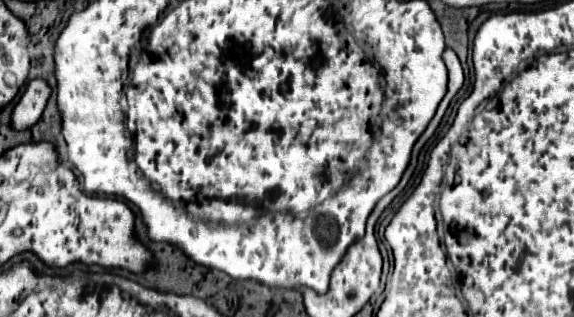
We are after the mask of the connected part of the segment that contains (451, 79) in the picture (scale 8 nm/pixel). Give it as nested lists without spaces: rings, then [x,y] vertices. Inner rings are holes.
[[[446,48],[446,50],[444,50],[442,60],[444,60],[444,64],[446,64],[446,68],[448,68],[448,92],[446,92],[446,98],[442,100],[442,104],[440,104],[440,108],[438,108],[438,112],[436,112],[436,116],[434,116],[432,124],[430,124],[430,126],[428,126],[428,130],[422,134],[422,138],[420,138],[420,142],[418,142],[416,146],[424,146],[424,142],[426,142],[426,140],[434,134],[434,130],[438,128],[440,118],[444,116],[444,112],[446,112],[448,104],[450,104],[450,100],[454,98],[454,94],[460,90],[460,86],[462,86],[462,82],[464,82],[462,64],[460,64],[460,60],[458,60],[458,56],[454,54],[454,50],[452,50],[452,48]]]

